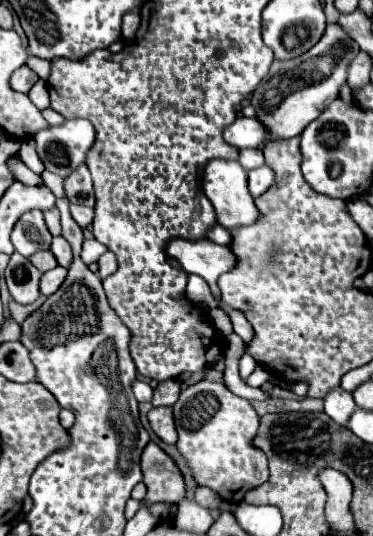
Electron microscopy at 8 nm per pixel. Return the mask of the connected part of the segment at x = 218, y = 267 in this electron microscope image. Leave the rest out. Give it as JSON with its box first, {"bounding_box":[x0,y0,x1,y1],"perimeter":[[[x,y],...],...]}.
{"bounding_box":[166,239,236,300],"perimeter":[[[208,239],[202,241],[170,241],[166,245],[166,255],[176,259],[180,267],[186,273],[200,275],[210,285],[210,290],[216,300],[221,299],[221,294],[213,294],[218,291],[214,283],[218,277],[230,269],[234,269],[236,257],[228,247],[216,245]]]}

